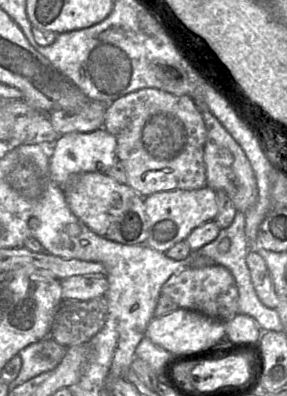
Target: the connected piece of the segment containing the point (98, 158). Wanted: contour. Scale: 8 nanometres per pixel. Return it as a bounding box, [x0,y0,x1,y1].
[49,127,116,188]

